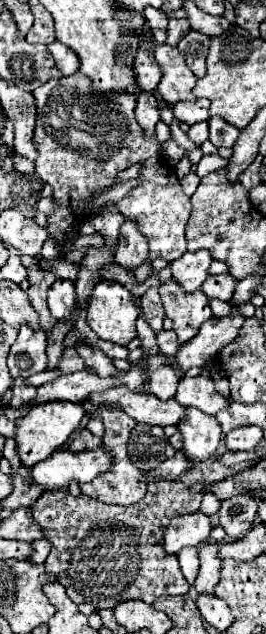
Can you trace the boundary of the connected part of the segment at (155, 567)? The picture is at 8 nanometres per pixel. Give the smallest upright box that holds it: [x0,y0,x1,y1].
[31,460,249,610]

